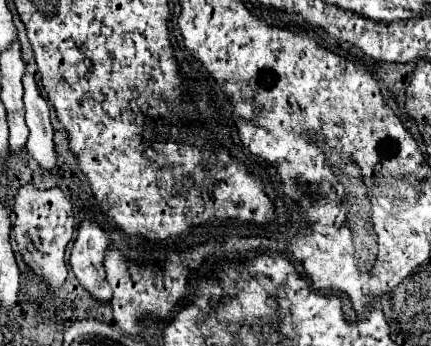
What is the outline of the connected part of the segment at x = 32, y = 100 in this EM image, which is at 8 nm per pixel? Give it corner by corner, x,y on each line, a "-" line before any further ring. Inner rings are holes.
31,74
23,76
23,88
25,88
25,120
31,130
27,140
29,156
39,164
43,172
53,172
57,168
57,152
53,146
53,128
49,122
49,106
45,98
41,96
41,90

